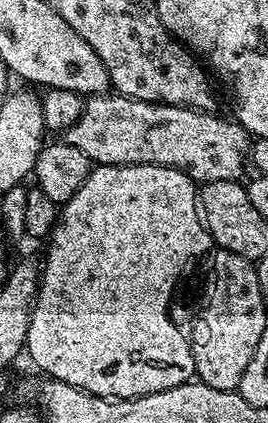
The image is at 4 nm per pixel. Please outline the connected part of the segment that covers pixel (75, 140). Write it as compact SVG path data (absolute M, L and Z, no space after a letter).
M117 92L92 94L85 99L80 120L70 130L65 131L64 140L68 144L80 148L80 152L88 155L91 163L94 164L104 166L167 166L168 168L176 168L180 172L184 172L190 177L191 182L195 184L219 182L220 180L233 182L243 177L241 174L245 172L246 166L248 170L248 155L252 150L252 138L251 135L247 134L242 125L239 125L237 121L231 120L229 117L227 118L217 118L214 112L192 110L188 106L164 106L156 102L141 102L138 98L127 98L125 94L119 94Z

